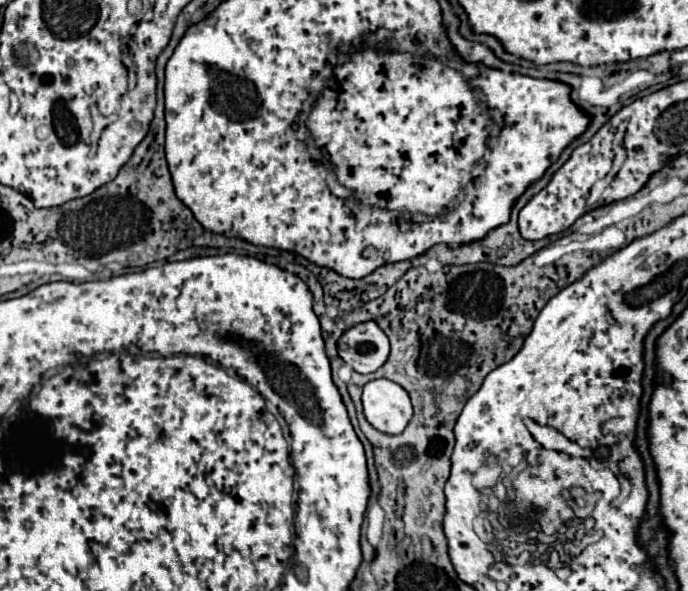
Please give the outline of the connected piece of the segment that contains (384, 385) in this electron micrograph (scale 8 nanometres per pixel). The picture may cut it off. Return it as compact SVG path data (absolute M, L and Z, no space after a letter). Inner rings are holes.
M390 379L368 381L362 403L368 423L388 435L400 435L414 415L408 391Z

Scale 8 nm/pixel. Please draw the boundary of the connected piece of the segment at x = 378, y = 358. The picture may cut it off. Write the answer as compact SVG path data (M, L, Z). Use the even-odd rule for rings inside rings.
M374 321L354 325L338 339L338 355L358 373L378 371L386 363L388 353L388 337Z

